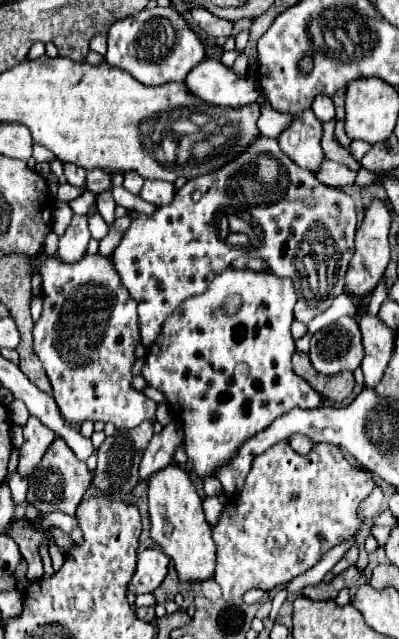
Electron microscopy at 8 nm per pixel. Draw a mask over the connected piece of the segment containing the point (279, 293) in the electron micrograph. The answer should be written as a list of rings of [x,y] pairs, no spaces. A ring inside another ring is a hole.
[[[225,269],[211,285],[209,289],[203,293],[203,295],[197,295],[197,297],[191,297],[191,299],[185,299],[177,309],[175,313],[165,321],[163,325],[163,333],[159,335],[157,343],[153,343],[153,347],[149,349],[147,353],[147,365],[143,369],[143,377],[147,379],[149,385],[161,389],[167,399],[169,399],[169,407],[173,411],[173,415],[177,415],[177,419],[183,423],[183,429],[185,429],[185,455],[189,459],[189,467],[191,471],[201,479],[209,479],[209,477],[217,477],[217,471],[231,465],[233,457],[237,457],[237,451],[239,447],[253,435],[257,435],[261,429],[265,429],[265,425],[273,423],[277,417],[281,417],[283,413],[287,413],[289,409],[317,409],[321,405],[321,395],[305,381],[301,379],[293,369],[291,369],[291,357],[295,353],[295,339],[291,337],[291,321],[293,321],[293,307],[295,307],[295,301],[297,301],[297,295],[295,295],[295,289],[293,289],[293,281],[285,279],[285,277],[277,277],[275,273],[271,271],[249,271],[249,269]],[[233,295],[239,295],[241,297],[241,307],[239,307],[239,313],[235,315],[227,315],[223,311],[223,301],[227,297],[233,297]]]

